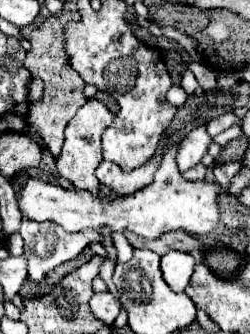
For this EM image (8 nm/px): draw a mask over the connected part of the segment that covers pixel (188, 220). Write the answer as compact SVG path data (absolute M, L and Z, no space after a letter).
M181 141L173 143L171 149L165 153L159 171L155 173L153 183L135 191L133 195L125 197L93 197L91 193L83 191L69 191L41 179L27 179L19 191L17 203L23 217L43 223L51 221L63 225L65 231L81 231L87 227L111 227L113 231L131 231L145 239L157 239L161 233L171 229L181 229L187 233L209 233L217 227L219 221L219 207L217 195L219 187L205 181L187 181L177 169L177 149Z

